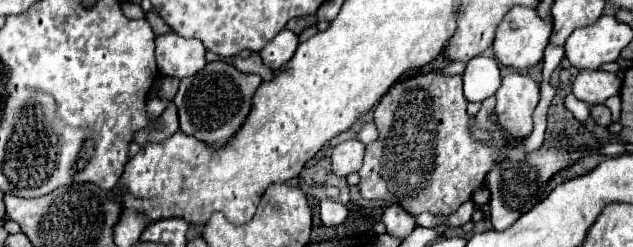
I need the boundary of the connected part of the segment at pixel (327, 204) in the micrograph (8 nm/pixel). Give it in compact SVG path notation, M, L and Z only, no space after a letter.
M324 199L320 201L320 217L326 227L336 227L344 223L344 219L348 217L348 209L336 199Z

